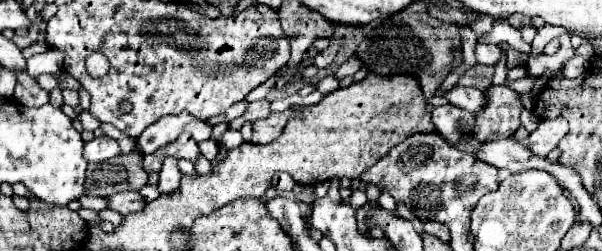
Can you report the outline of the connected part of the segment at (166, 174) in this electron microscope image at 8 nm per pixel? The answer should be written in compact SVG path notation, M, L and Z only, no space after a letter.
M168 158L164 160L164 168L160 170L160 182L158 182L158 190L162 194L172 194L180 188L180 178L182 172L178 170L178 160L176 158Z

